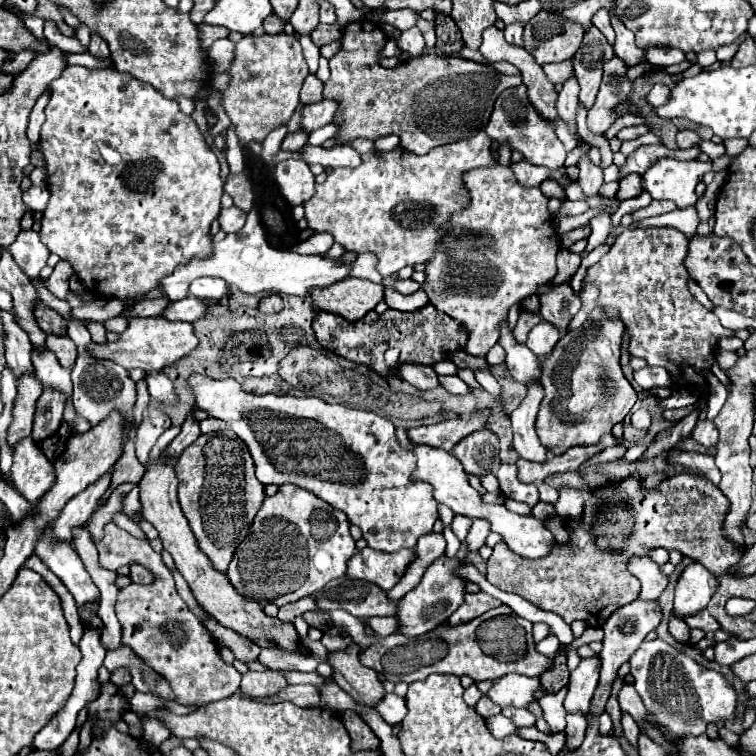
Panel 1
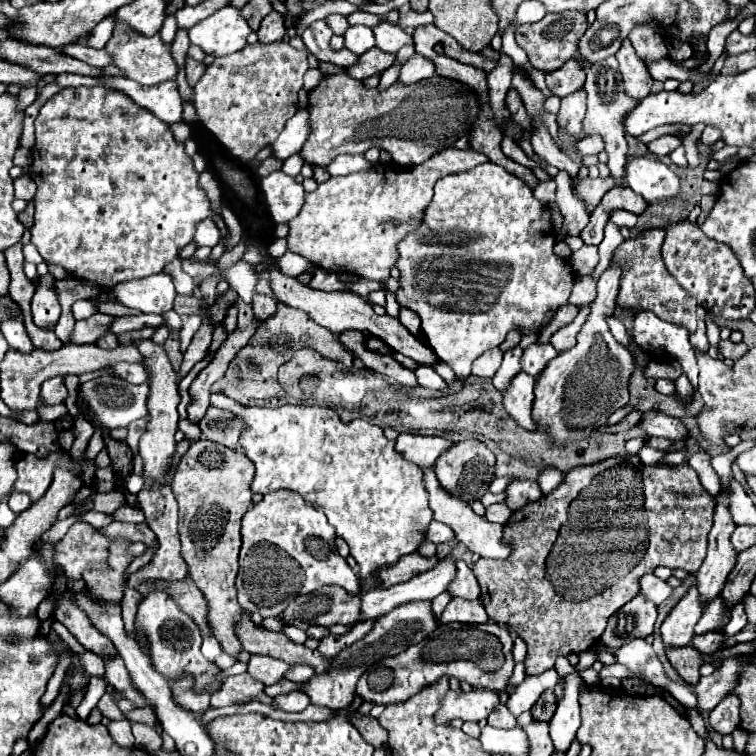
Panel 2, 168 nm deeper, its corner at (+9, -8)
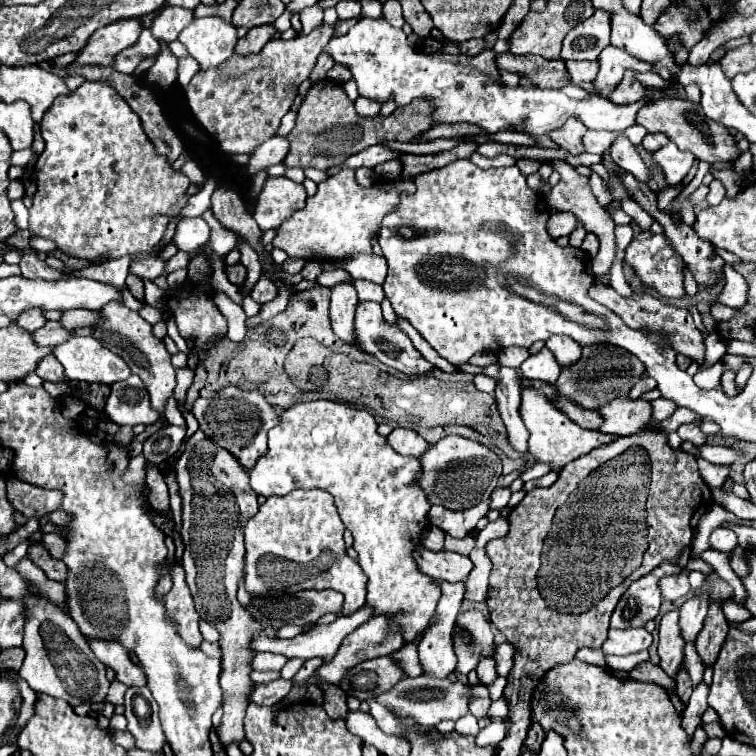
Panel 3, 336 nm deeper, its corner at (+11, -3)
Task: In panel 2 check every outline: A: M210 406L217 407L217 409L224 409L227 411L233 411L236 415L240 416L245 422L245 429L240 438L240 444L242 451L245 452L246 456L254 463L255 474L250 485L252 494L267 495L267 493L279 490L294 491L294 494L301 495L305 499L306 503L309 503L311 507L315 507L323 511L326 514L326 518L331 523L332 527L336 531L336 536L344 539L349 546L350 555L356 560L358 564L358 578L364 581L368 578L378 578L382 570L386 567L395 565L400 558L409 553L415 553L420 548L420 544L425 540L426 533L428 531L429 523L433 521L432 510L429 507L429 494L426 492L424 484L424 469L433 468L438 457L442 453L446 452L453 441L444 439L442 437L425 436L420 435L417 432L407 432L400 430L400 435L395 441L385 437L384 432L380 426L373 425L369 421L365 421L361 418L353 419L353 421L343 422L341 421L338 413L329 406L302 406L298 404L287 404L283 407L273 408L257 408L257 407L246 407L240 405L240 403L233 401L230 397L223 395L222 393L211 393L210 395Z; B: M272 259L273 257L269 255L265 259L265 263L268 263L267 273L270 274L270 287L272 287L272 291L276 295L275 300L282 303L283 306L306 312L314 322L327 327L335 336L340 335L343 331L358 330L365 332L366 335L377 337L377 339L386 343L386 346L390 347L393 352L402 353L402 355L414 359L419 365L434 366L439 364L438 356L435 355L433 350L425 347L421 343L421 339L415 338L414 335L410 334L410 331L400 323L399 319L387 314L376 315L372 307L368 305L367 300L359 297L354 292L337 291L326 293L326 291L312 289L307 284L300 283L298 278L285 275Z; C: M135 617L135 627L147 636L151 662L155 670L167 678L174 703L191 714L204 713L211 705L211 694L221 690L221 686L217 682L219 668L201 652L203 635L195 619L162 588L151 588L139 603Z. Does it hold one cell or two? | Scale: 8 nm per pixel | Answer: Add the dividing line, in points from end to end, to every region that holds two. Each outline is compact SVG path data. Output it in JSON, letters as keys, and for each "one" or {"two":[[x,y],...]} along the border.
{"A":{"two":[[395,441],[395,450],[407,460],[417,463],[423,469]]},"B":"one","C":{"two":[[167,678],[180,671],[186,672],[194,678],[198,691],[209,691],[211,693]]}}

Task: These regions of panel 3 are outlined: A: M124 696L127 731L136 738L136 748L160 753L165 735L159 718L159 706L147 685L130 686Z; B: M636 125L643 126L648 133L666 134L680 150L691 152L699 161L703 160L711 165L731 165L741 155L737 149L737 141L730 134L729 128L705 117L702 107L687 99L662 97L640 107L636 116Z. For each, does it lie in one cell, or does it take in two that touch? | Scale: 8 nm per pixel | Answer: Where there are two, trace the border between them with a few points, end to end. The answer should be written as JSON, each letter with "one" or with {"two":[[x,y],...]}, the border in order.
{"A":"one","B":"one"}

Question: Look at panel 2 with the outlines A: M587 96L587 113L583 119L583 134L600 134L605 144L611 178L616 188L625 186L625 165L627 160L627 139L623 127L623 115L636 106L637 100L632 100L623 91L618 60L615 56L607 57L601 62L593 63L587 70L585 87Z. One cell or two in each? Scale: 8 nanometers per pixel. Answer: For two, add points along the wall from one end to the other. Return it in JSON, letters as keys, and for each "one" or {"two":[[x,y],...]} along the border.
{"A":"one"}

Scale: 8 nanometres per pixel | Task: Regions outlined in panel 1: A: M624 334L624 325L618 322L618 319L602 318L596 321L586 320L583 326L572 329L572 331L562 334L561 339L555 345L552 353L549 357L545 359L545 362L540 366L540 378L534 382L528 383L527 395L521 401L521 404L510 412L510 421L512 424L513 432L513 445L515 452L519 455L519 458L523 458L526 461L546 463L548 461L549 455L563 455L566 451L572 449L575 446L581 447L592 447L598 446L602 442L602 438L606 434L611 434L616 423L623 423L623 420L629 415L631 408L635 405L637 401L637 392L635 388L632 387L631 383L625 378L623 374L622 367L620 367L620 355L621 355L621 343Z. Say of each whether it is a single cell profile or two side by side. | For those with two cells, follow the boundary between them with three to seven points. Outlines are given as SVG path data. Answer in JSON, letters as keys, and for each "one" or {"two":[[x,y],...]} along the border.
{"A":{"two":[[539,379],[545,390],[545,395],[536,415],[535,432],[539,442],[549,454]]}}

